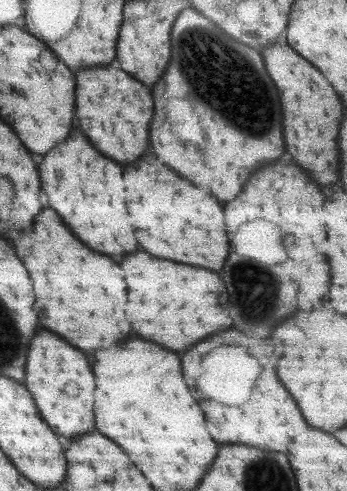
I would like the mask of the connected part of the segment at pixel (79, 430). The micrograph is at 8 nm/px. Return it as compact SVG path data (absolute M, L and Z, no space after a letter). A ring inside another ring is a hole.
M40 330L30 342L27 360L23 385L30 393L39 415L48 424L48 428L54 434L64 436L66 440L90 432L94 428L92 416L94 376L86 358L76 348L68 346L54 334Z

